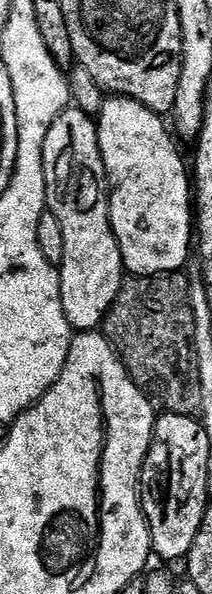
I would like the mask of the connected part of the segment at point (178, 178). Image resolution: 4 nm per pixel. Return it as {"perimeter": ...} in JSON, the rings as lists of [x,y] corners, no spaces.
{"perimeter":[[[113,95],[108,100],[95,120],[107,178],[109,226],[121,252],[121,264],[133,277],[176,274],[184,270],[195,241],[186,158],[181,158],[174,134],[165,130],[158,114],[129,97]]]}

